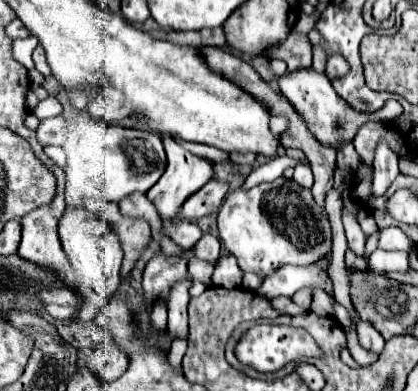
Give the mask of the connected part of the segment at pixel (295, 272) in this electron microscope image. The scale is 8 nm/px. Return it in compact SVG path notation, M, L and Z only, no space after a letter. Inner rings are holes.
M285 265L277 273L273 273L273 277L265 279L259 285L257 293L265 299L273 299L273 297L279 297L279 295L291 297L295 291L299 291L303 287L321 289L329 297L333 297L333 283L329 281L329 273L321 267L315 267L315 265L313 267Z

